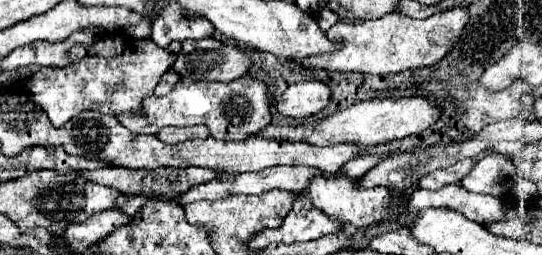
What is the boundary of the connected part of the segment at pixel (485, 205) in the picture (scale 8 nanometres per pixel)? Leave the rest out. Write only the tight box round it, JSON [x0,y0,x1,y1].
[406,185,502,225]

